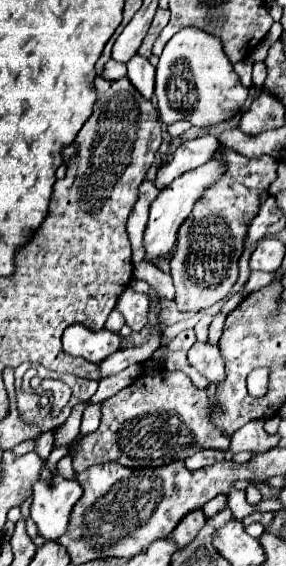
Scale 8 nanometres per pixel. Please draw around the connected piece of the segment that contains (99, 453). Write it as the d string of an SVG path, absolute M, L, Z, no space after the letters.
M157 368L157 374L147 372L103 402L101 426L75 446L73 468L83 472L105 462L117 462L127 468L155 468L185 460L205 448L225 452L231 436L211 422L213 410L215 404L207 398L205 390L195 388L187 374L165 368Z

